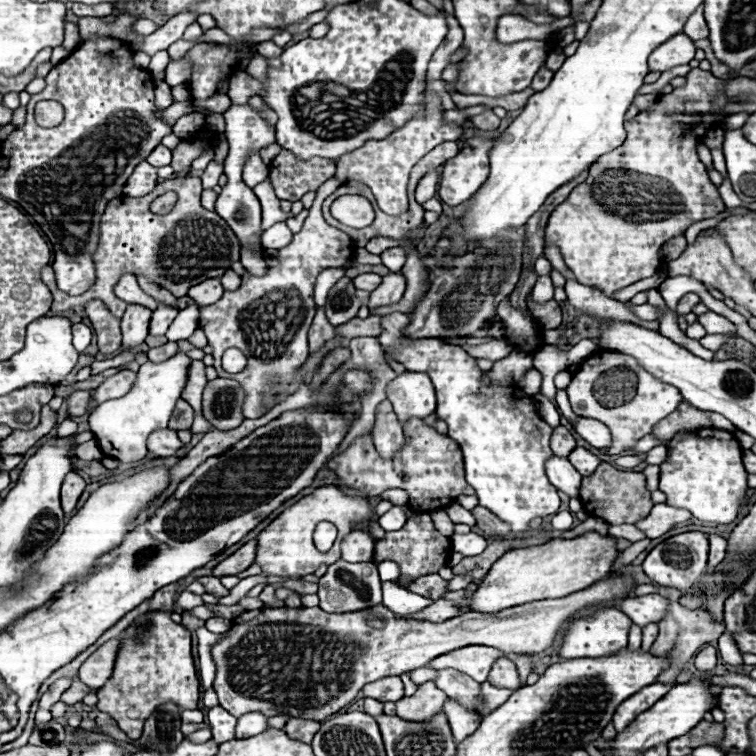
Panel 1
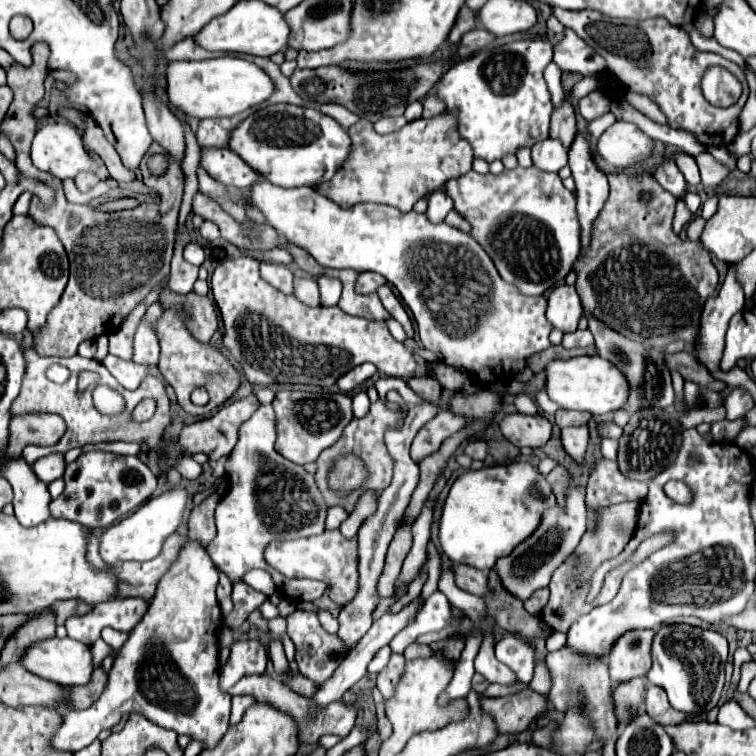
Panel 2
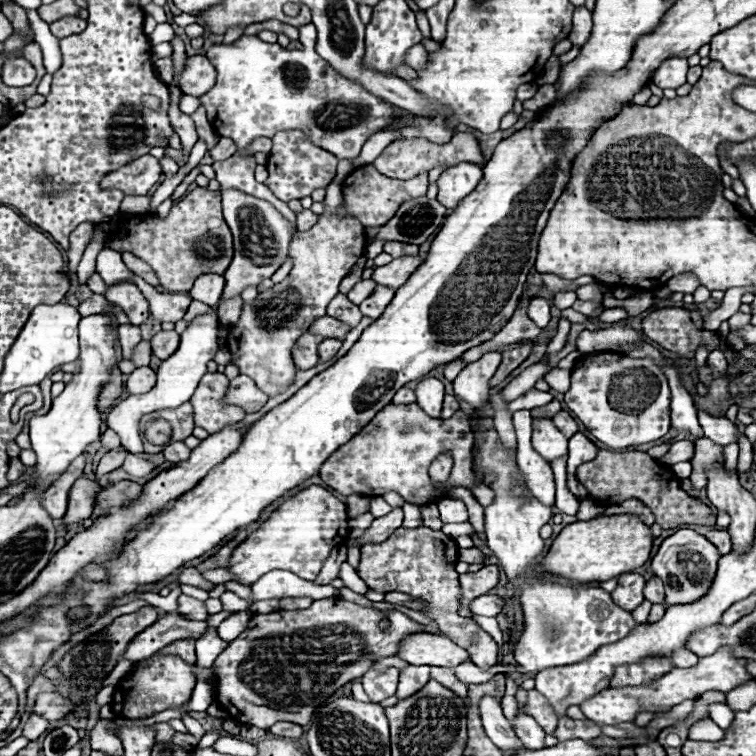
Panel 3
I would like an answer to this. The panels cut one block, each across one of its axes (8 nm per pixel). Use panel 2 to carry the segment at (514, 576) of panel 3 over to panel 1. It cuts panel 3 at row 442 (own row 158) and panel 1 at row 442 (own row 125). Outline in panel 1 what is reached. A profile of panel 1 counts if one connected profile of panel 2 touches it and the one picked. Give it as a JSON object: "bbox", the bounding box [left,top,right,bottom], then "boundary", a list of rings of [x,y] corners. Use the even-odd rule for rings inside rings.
{"bbox":[380,314,560,534],"boundary":[[[386,314],[382,318],[382,334],[380,344],[384,346],[384,352],[388,358],[400,362],[410,372],[426,372],[432,378],[432,384],[436,388],[436,416],[448,424],[448,436],[456,440],[464,452],[464,464],[466,464],[466,480],[476,490],[480,498],[480,506],[492,510],[498,518],[508,522],[512,526],[514,534],[522,534],[528,530],[528,522],[538,516],[550,516],[556,514],[560,508],[558,490],[550,486],[546,478],[546,462],[552,458],[550,450],[550,436],[552,428],[540,418],[536,412],[536,404],[528,398],[528,394],[522,392],[516,384],[490,384],[484,382],[484,370],[478,368],[476,358],[468,356],[460,346],[438,342],[438,338],[422,338],[422,342],[412,340],[404,334],[408,326],[406,314]]]}

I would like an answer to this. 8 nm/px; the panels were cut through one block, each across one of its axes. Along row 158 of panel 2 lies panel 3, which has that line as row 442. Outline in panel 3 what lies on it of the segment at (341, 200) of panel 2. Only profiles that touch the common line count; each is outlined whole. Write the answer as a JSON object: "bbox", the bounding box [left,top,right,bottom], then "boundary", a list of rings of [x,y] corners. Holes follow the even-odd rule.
{"bbox":[320,402,472,506],"boundary":[[[416,402],[400,406],[390,404],[322,464],[320,478],[344,496],[382,496],[386,492],[398,492],[406,502],[424,506],[442,496],[428,476],[428,466],[440,454],[450,454],[454,458],[448,484],[464,488],[472,486],[472,446],[472,428],[462,410],[452,418],[442,420],[430,418]]]}

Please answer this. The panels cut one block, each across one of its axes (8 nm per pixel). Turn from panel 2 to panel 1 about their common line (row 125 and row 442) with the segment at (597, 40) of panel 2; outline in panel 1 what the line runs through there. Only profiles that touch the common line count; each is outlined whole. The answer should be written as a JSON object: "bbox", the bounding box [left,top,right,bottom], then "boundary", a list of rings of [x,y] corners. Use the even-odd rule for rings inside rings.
{"bbox":[658,428,748,522],"boundary":[[[710,428],[674,436],[668,442],[666,462],[660,464],[658,490],[666,494],[666,504],[690,510],[692,516],[702,522],[734,522],[748,492],[748,474],[742,466],[742,448],[734,434]]]}

